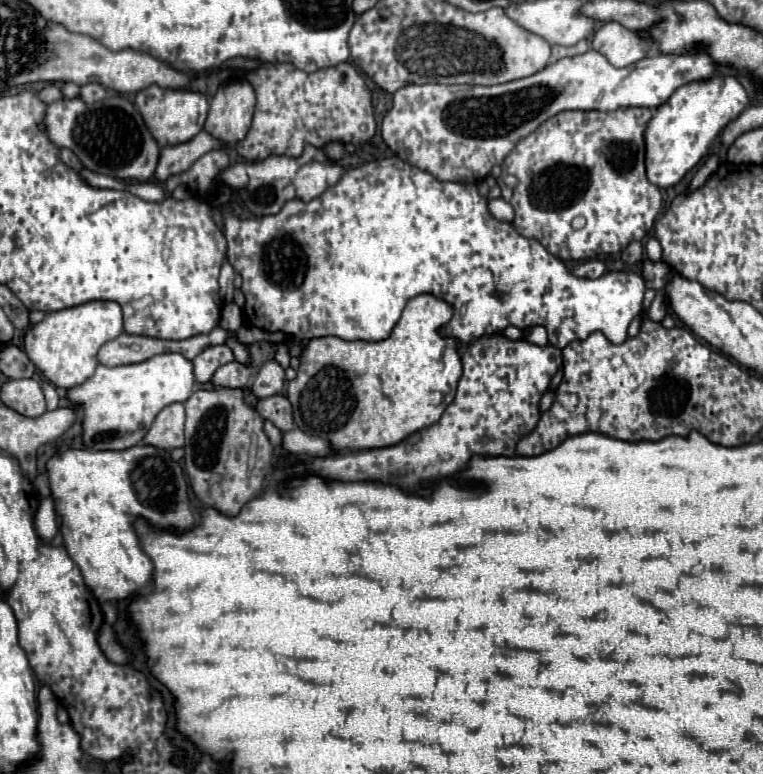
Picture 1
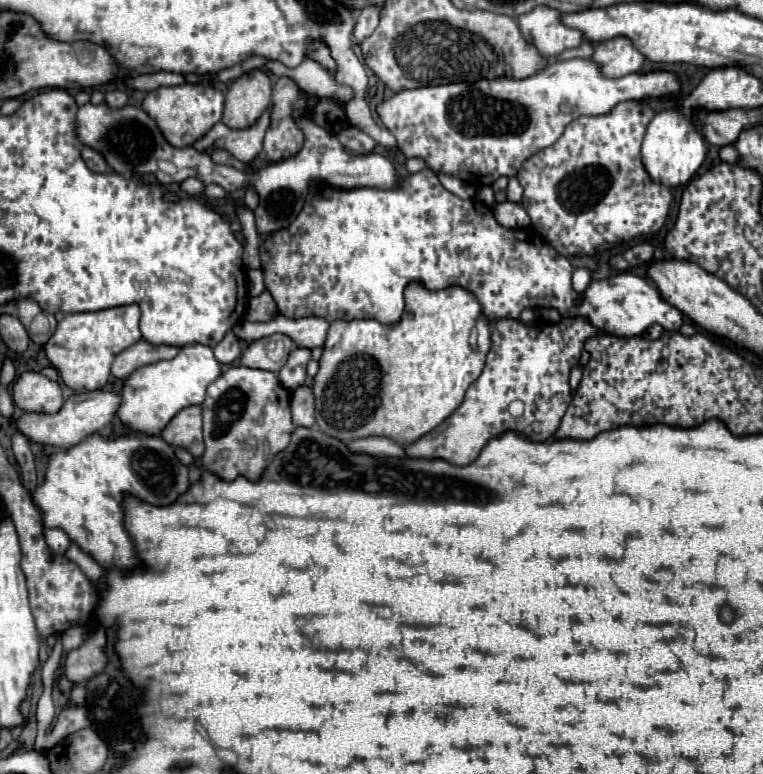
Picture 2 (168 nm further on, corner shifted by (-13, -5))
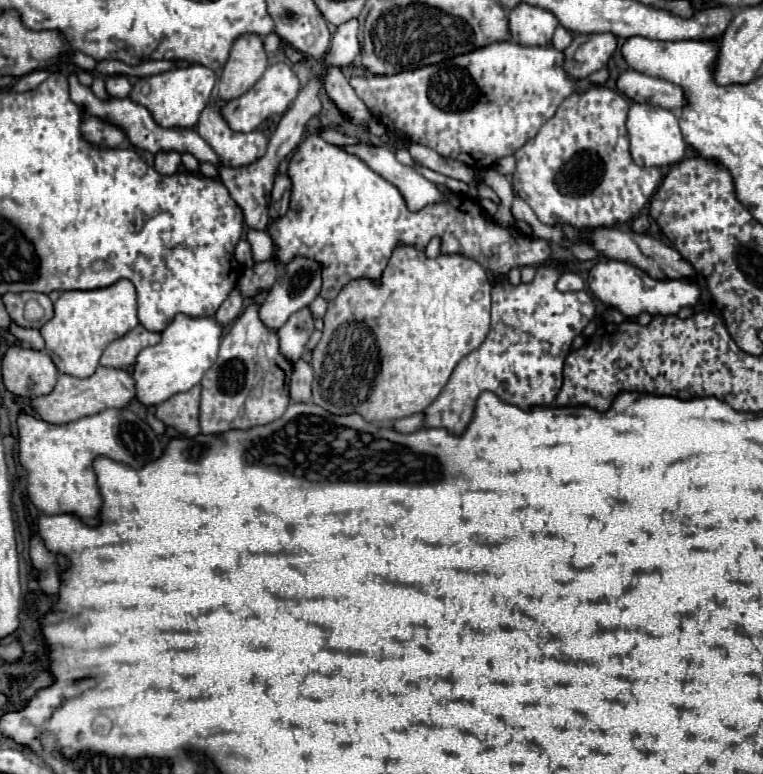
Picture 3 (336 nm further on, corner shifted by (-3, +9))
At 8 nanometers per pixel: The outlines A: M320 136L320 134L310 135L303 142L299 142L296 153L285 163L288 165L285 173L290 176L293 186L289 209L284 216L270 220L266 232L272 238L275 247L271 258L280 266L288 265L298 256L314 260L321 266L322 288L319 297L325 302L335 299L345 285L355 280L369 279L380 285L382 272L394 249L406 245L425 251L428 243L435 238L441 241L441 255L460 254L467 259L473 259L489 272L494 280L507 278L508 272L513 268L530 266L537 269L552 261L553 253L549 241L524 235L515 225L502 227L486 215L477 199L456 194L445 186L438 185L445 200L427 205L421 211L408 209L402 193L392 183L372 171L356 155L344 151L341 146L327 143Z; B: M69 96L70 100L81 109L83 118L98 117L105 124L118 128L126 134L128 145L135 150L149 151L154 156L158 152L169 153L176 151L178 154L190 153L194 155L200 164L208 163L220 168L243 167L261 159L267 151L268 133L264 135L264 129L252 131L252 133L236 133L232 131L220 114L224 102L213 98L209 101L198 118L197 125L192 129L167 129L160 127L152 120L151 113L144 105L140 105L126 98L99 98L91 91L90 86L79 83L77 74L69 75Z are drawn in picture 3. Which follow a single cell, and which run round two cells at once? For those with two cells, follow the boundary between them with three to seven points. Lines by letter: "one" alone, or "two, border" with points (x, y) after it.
A: one
B: two, border (195, 127), (195, 130), (211, 146), (221, 165)

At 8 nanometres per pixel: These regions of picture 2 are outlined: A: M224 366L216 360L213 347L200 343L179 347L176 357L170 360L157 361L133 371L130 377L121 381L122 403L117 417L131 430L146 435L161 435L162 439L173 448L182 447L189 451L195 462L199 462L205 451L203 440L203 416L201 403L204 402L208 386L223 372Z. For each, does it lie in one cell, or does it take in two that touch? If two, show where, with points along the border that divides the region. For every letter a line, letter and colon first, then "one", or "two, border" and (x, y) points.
A: two, border (200, 405), (193, 404), (182, 408), (161, 429), (160, 434)

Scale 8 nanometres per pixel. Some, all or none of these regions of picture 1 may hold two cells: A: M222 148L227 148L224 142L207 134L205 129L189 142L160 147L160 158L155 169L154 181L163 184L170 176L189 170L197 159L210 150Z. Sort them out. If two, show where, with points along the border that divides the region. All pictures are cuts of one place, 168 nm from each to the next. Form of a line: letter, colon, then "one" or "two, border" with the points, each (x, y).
A: one

